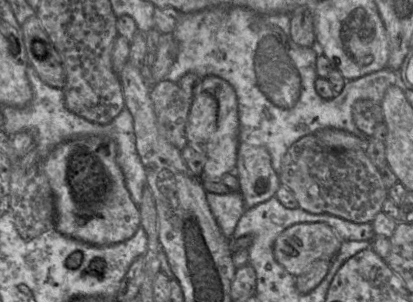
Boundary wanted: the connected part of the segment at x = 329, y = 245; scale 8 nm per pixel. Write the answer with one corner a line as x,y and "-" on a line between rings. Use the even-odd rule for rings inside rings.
297,223
274,242
274,258
293,276
307,272
319,260
333,260
342,240
327,224

